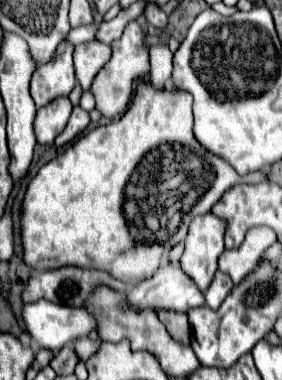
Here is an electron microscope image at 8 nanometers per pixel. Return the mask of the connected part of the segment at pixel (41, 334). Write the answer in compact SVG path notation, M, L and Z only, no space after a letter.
M50 301L28 303L24 307L24 321L32 341L54 353L96 331L96 319L86 309L72 309Z

